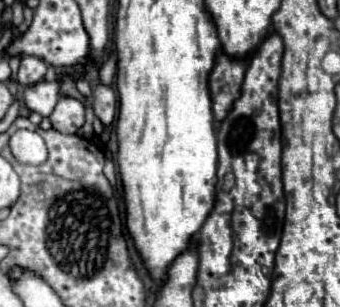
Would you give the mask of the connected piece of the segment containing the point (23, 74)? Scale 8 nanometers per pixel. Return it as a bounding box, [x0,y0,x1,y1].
[16,55,48,87]

